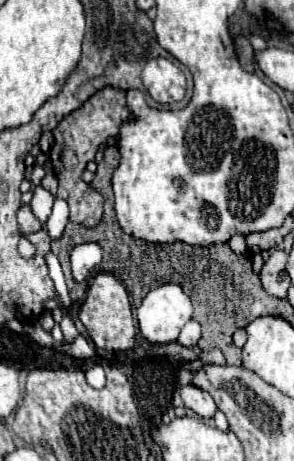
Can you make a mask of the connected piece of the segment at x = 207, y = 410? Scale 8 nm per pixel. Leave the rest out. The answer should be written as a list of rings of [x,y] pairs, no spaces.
[[[183,384],[181,386],[181,398],[183,398],[185,408],[193,410],[201,418],[213,418],[215,410],[217,410],[211,394],[203,392],[201,388],[195,388],[193,384]]]

